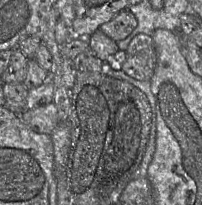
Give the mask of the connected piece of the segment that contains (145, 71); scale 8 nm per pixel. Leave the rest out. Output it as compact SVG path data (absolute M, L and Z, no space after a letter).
M147 34L136 35L129 43L126 54L121 70L134 79L150 81L157 63L152 37Z

